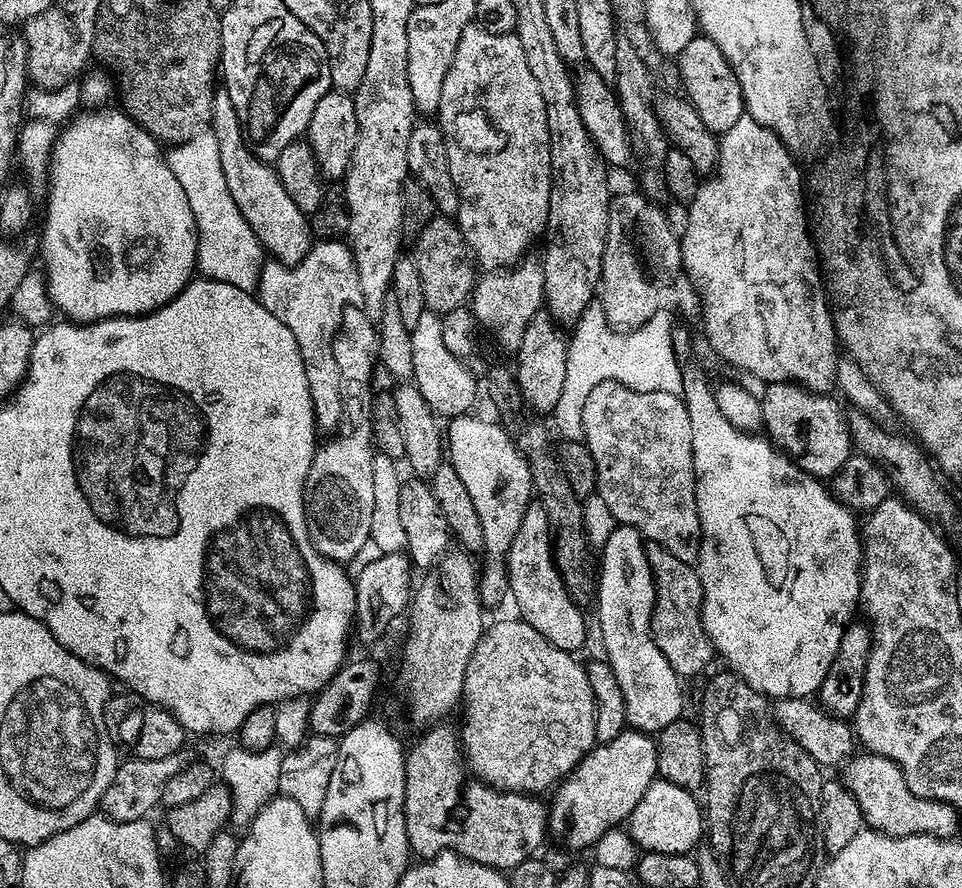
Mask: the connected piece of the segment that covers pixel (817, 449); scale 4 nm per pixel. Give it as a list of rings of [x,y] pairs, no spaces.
[[[770,384],[763,390],[764,396],[762,392],[759,402],[767,439],[806,474],[817,478],[835,476],[837,470],[854,455],[846,412],[840,409],[841,401],[831,400],[833,397],[828,394],[806,392],[799,384]]]

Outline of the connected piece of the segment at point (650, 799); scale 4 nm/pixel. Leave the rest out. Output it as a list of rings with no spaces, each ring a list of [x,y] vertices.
[[[655,779],[642,794],[642,802],[634,806],[628,815],[626,831],[637,848],[644,852],[661,852],[662,854],[691,853],[692,847],[699,842],[706,832],[706,816],[702,804],[696,801],[693,793],[682,786],[674,786],[669,780]]]

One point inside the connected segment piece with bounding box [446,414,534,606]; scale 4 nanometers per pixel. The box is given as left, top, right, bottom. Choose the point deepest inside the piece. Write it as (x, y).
(496, 474)

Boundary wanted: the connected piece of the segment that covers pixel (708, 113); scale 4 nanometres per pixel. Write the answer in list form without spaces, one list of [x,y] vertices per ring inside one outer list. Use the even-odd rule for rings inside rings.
[[[698,34],[682,46],[682,50],[674,57],[676,72],[680,75],[680,84],[684,87],[683,95],[692,109],[698,114],[705,127],[713,134],[722,134],[742,115],[745,115],[744,99],[732,67],[724,61],[724,56],[710,42],[708,36]]]

